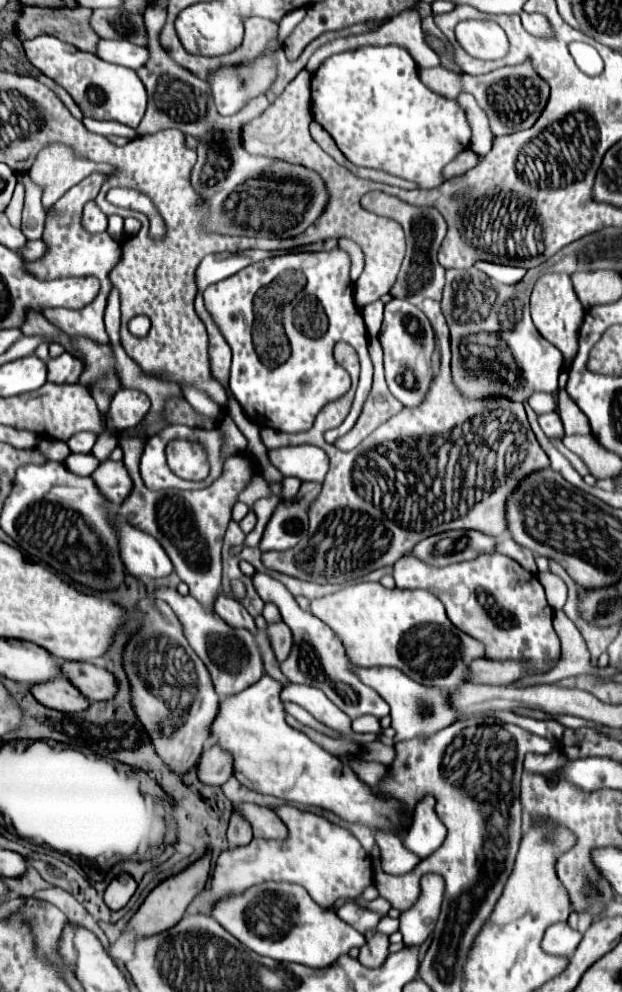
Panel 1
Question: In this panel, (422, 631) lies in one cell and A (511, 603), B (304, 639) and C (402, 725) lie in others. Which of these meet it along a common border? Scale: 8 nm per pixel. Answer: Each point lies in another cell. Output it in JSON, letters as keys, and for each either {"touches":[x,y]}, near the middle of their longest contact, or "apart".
{"A":{"touches":[446,615]},"B":{"touches":[336,633]},"C":{"touches":[406,675]}}

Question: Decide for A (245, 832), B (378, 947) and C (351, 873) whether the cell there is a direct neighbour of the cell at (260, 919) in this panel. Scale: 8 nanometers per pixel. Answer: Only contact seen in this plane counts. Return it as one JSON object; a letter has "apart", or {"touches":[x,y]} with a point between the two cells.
{"A":"apart","B":{"touches":[364,942]},"C":{"touches":[274,882]}}

